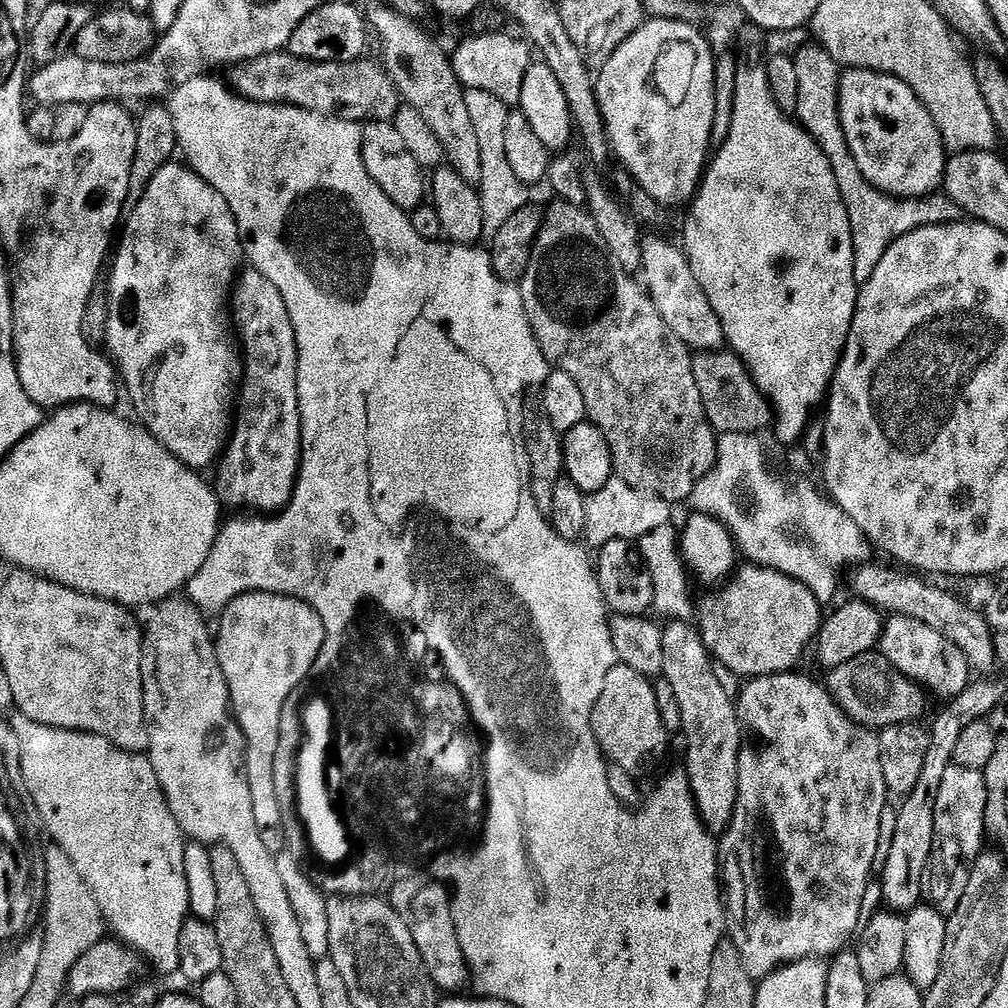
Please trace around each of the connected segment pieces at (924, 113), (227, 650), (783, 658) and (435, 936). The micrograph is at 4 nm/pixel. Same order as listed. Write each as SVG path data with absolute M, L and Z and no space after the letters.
M865 68L847 69L840 77L840 121L858 170L887 196L931 196L943 185L946 149L930 110L898 78Z
M247 592L235 596L219 613L220 629L214 632L218 662L226 678L228 693L232 699L234 719L244 735L244 773L250 782L250 798L254 805L254 823L258 826L266 850L273 854L285 851L282 830L282 810L278 806L274 787L274 757L278 754L278 722L282 719L282 706L311 677L314 662L324 641L328 639L328 629L320 615L309 604L293 596L283 596L273 592Z
M751 562L737 567L727 581L713 587L709 596L699 597L694 608L694 624L699 629L708 655L715 663L726 666L735 676L755 678L777 676L780 672L791 672L804 656L804 651L813 647L820 635L822 612L821 601L814 598L812 591L802 582L782 574L778 570L762 568Z
M408 874L392 888L390 902L394 910L398 910L398 918L406 922L410 935L414 938L414 946L418 946L418 954L422 954L422 962L426 966L428 976L437 989L444 994L456 994L463 984L470 980L468 963L462 954L462 946L458 942L458 930L454 926L452 898L447 887L444 888L439 879L428 874Z

